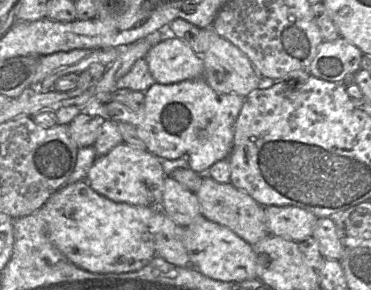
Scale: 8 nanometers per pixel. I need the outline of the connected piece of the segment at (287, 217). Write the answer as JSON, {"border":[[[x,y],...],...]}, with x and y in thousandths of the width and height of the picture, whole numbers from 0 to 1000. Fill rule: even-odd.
{"border":[[[801,710],[712,714],[714,766],[728,810],[795,834],[838,817],[854,748]]]}

